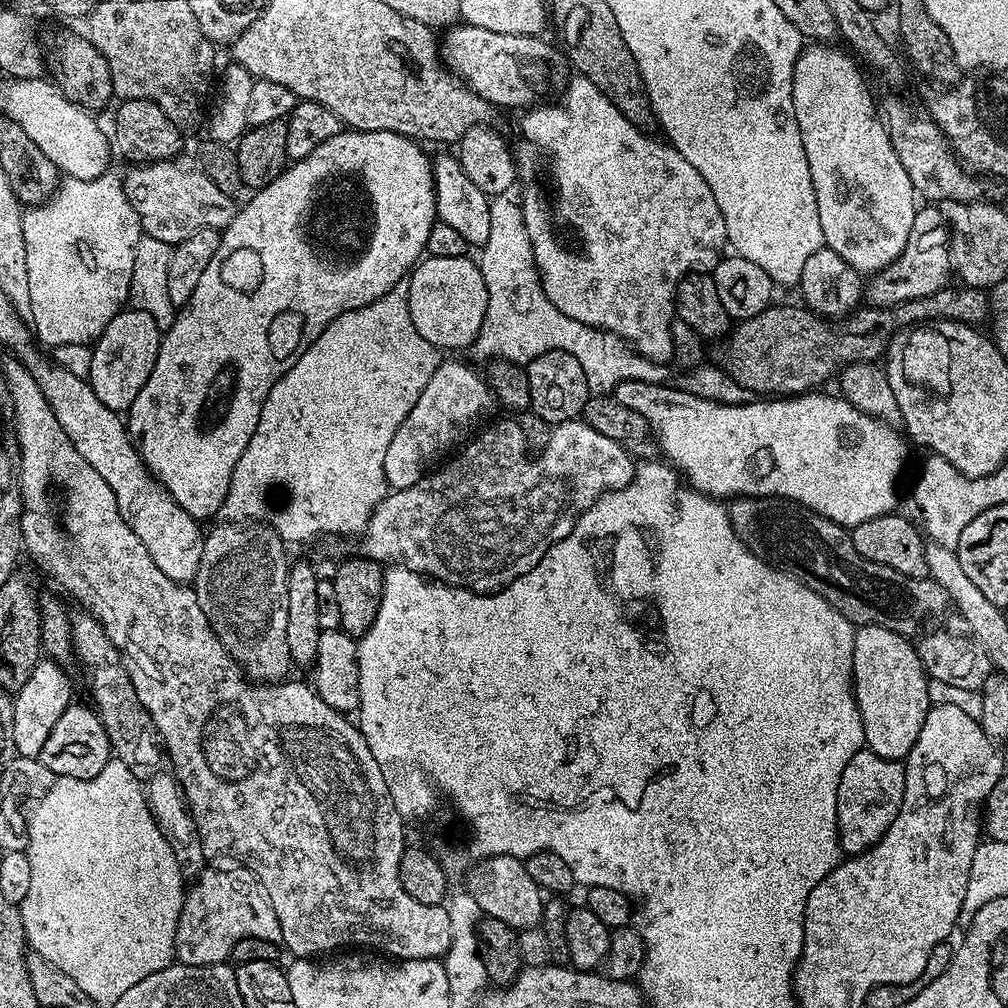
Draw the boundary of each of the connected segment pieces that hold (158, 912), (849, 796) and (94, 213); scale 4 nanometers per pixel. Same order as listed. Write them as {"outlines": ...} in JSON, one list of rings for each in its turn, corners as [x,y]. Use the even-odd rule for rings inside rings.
{"outlines":[[[[115,758],[109,759],[106,766],[102,766],[102,774],[98,774],[89,780],[79,780],[78,778],[57,778],[54,786],[40,800],[35,801],[33,810],[31,809],[28,819],[28,861],[30,862],[30,890],[26,893],[26,898],[18,905],[22,926],[24,927],[24,939],[27,947],[33,952],[42,954],[46,962],[54,962],[62,974],[70,974],[74,982],[78,982],[78,990],[86,994],[97,1006],[111,1006],[130,990],[130,986],[138,986],[142,978],[150,978],[150,974],[158,974],[166,966],[174,963],[176,955],[176,931],[178,930],[178,918],[182,914],[184,905],[184,893],[186,891],[186,878],[180,872],[178,858],[174,858],[174,850],[170,850],[170,842],[158,830],[154,818],[150,814],[148,804],[144,800],[144,788],[130,774],[126,762]],[[60,888],[148,888],[152,896],[60,896]]],[[[867,746],[861,748],[858,754],[854,754],[854,758],[850,758],[846,770],[842,770],[842,778],[838,782],[838,822],[836,824],[840,827],[841,853],[865,852],[873,844],[878,843],[886,834],[890,822],[894,822],[894,818],[898,818],[905,790],[906,774],[901,761],[878,758],[878,754],[871,752]]],[[[107,174],[94,178],[93,181],[80,181],[65,179],[59,185],[56,192],[43,204],[29,207],[23,213],[22,231],[26,242],[27,277],[30,280],[30,303],[33,310],[33,320],[30,323],[34,329],[34,336],[41,345],[49,344],[49,349],[56,349],[67,344],[91,345],[99,340],[100,335],[106,330],[106,326],[118,313],[125,311],[129,303],[128,291],[130,290],[130,278],[134,274],[134,250],[138,246],[142,235],[140,227],[140,216],[134,210],[134,206],[128,201],[124,192],[124,185],[119,175]]]]}

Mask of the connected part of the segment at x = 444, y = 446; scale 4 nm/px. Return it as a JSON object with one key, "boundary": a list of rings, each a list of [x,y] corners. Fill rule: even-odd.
{"boundary":[[[456,360],[442,362],[434,370],[430,382],[426,382],[426,390],[422,390],[414,410],[406,414],[406,422],[398,426],[390,447],[386,449],[384,477],[389,489],[409,488],[428,475],[441,457],[451,453],[461,441],[481,427],[480,419],[491,408],[494,408],[494,397],[481,373],[479,376],[470,365],[459,364]]]}

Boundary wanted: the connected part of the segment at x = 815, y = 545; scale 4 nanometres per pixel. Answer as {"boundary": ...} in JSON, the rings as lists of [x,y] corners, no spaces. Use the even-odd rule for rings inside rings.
{"boundary":[[[738,496],[727,505],[727,509],[734,530],[755,556],[764,557],[780,571],[802,581],[827,604],[833,604],[853,625],[873,624],[886,626],[895,632],[912,634],[927,616],[939,617],[945,611],[943,608],[949,607],[946,590],[936,580],[898,574],[898,570],[890,570],[890,566],[882,566],[878,562],[870,562],[870,558],[862,558],[862,554],[854,550],[849,529],[830,522],[826,517],[811,512],[801,504],[775,496]]]}

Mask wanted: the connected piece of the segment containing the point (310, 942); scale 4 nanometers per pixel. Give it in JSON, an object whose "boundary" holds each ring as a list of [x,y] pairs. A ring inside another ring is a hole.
{"boundary":[[[8,358],[2,368],[2,375],[8,379],[12,387],[12,397],[16,403],[16,429],[20,438],[22,450],[22,474],[20,475],[20,489],[24,499],[24,515],[20,517],[23,547],[65,588],[73,592],[81,600],[83,607],[96,617],[96,621],[104,627],[110,642],[120,651],[124,659],[126,670],[130,674],[130,682],[134,682],[134,690],[138,690],[138,702],[146,706],[150,718],[156,727],[156,734],[162,741],[162,747],[180,782],[184,793],[186,807],[191,812],[194,822],[198,826],[200,841],[205,853],[216,856],[229,856],[229,861],[243,866],[256,875],[260,887],[268,895],[268,901],[274,906],[274,914],[278,914],[278,926],[282,930],[282,944],[288,948],[296,958],[316,958],[321,954],[332,954],[337,950],[348,950],[353,944],[356,950],[375,950],[388,958],[402,960],[431,960],[443,958],[452,945],[452,927],[450,914],[444,904],[423,904],[414,902],[406,890],[402,890],[402,878],[398,874],[398,866],[402,862],[402,854],[406,847],[404,841],[404,827],[406,821],[398,814],[394,806],[394,798],[390,798],[390,790],[386,786],[386,778],[382,778],[382,770],[378,762],[374,762],[374,754],[370,754],[370,746],[355,723],[348,721],[345,713],[326,706],[326,702],[314,691],[311,683],[303,684],[300,680],[285,679],[283,682],[253,682],[245,676],[240,664],[222,646],[218,634],[210,626],[206,614],[202,614],[202,606],[196,597],[195,587],[176,584],[158,566],[154,566],[154,558],[150,558],[150,550],[142,546],[142,538],[130,530],[130,526],[122,518],[118,510],[118,502],[114,498],[114,490],[106,486],[102,474],[90,466],[74,450],[70,438],[62,430],[58,418],[54,418],[54,410],[50,410],[50,402],[42,394],[38,382],[30,374],[26,365],[15,358]],[[52,479],[64,487],[64,528],[68,531],[70,541],[64,537],[60,524],[51,516],[52,500],[48,491],[52,488]]]}

